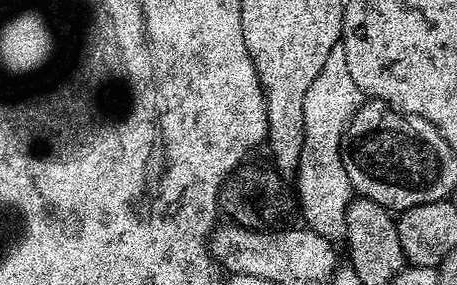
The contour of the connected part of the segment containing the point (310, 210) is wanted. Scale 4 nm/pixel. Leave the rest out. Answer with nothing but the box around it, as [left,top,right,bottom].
[299,46,365,242]

